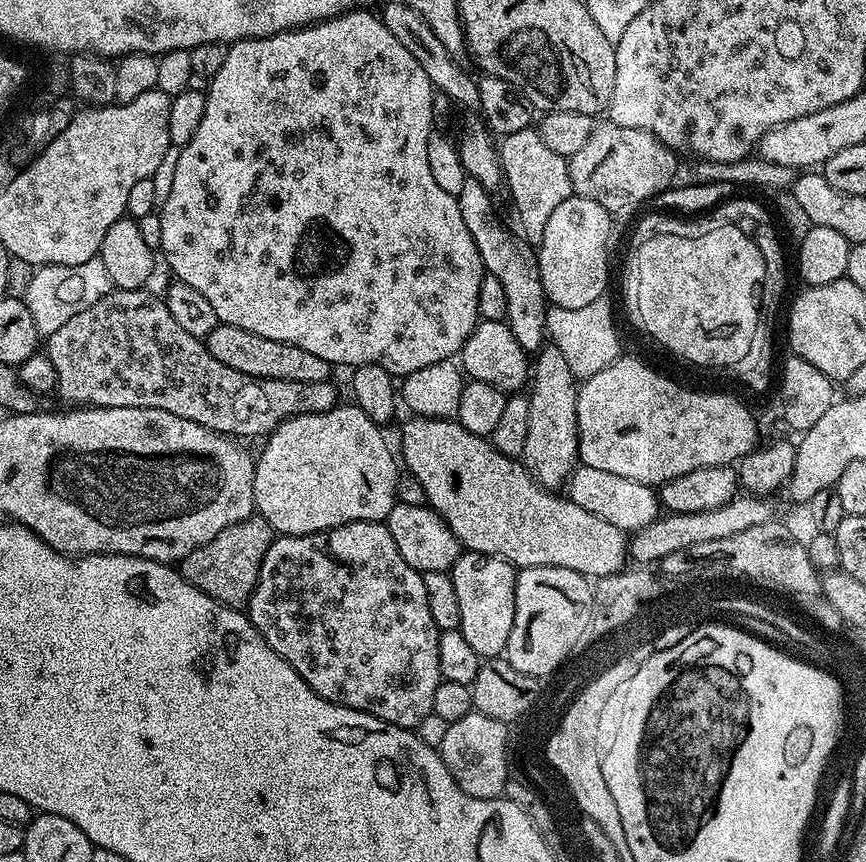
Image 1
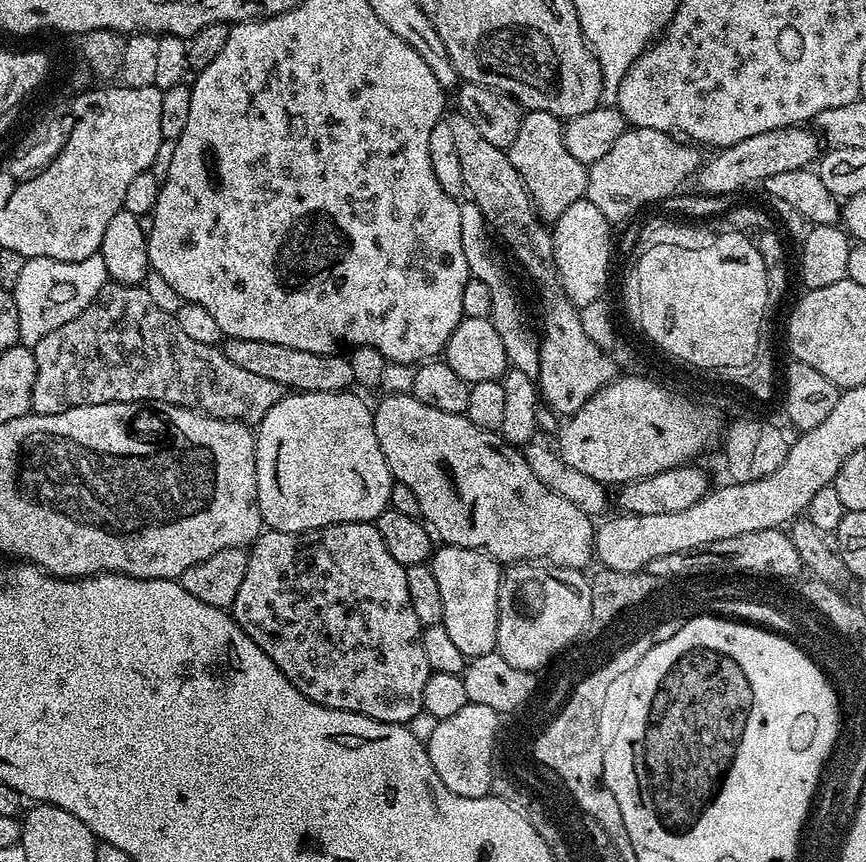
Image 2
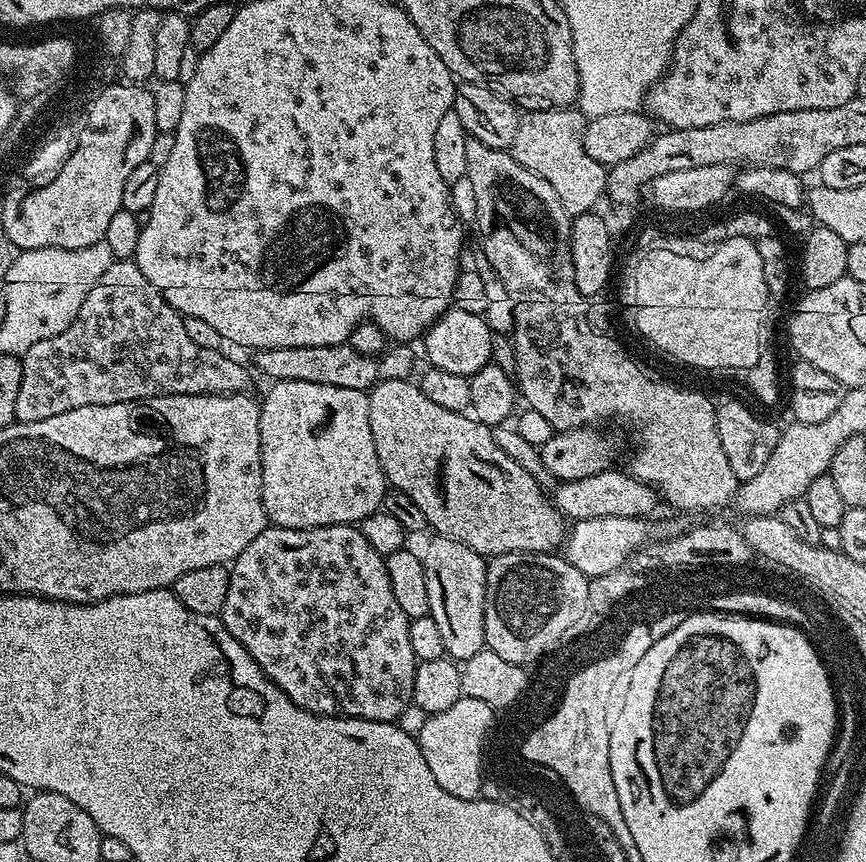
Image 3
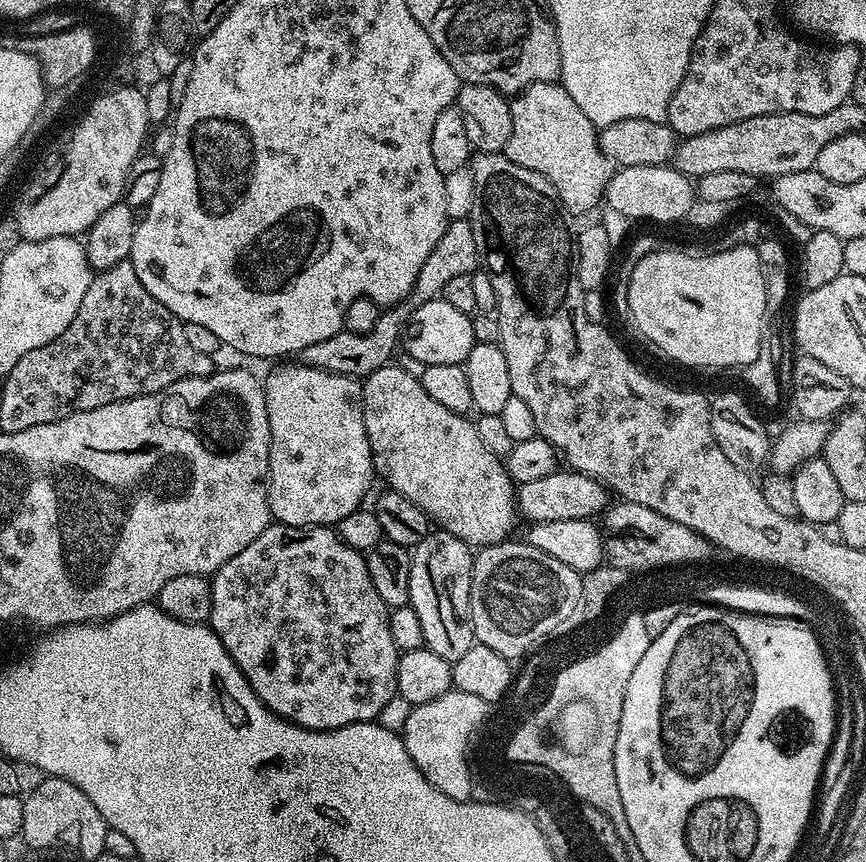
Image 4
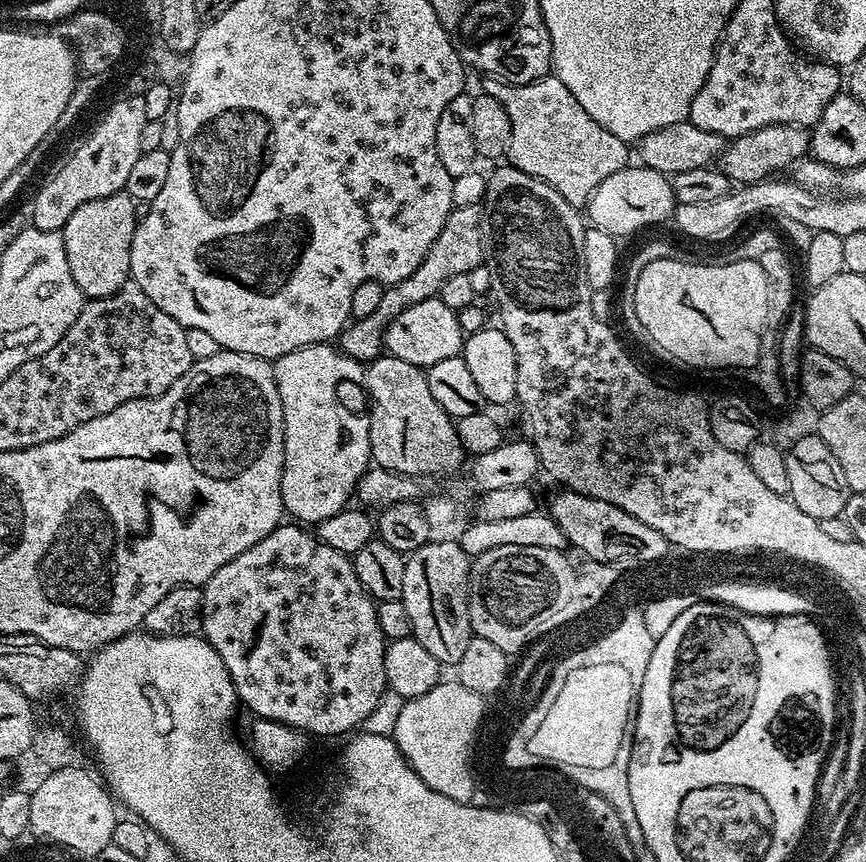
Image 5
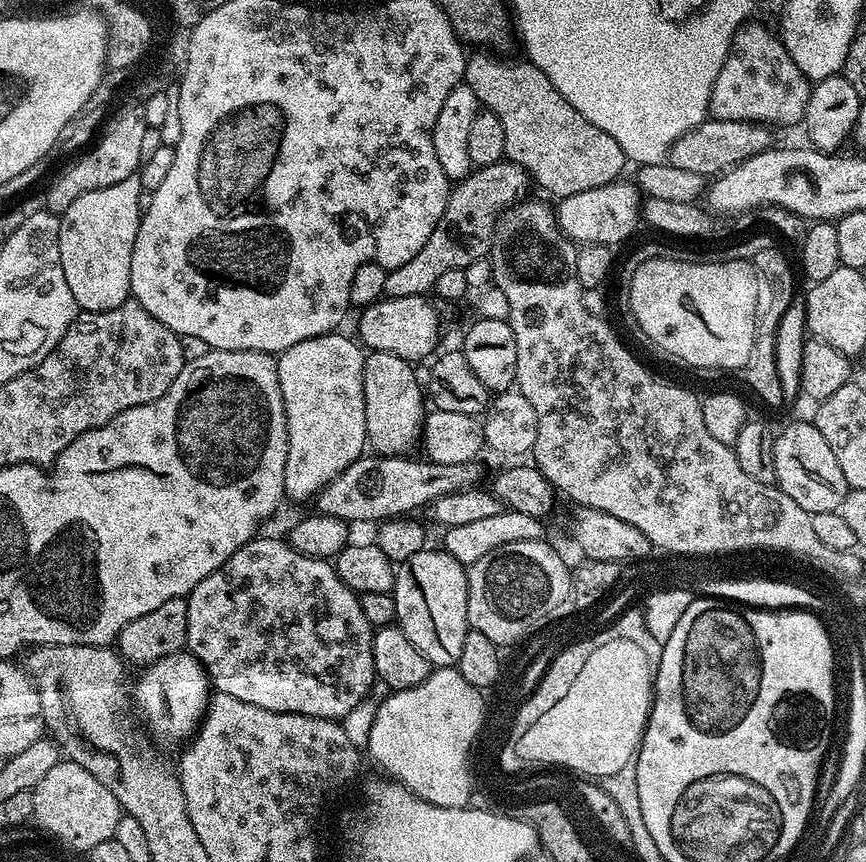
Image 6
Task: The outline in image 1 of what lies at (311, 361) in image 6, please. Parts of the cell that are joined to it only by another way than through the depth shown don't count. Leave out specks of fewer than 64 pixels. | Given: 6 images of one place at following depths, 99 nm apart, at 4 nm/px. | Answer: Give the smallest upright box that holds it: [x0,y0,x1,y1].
[254,402,398,536]

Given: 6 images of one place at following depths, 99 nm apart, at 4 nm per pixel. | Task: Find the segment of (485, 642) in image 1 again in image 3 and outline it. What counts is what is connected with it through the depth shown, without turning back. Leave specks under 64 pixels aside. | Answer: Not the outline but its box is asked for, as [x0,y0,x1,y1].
[422,535,486,662]

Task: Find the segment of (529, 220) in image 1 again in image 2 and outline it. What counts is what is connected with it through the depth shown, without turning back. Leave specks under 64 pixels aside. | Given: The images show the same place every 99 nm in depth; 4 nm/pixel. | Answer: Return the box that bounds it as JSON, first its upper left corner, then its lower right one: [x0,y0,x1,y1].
[506,111,588,222]

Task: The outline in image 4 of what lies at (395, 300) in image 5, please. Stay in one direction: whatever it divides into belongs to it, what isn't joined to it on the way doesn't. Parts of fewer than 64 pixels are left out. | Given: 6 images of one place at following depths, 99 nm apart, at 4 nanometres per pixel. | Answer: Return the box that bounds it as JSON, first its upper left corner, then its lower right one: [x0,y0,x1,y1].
[298,219,481,378]

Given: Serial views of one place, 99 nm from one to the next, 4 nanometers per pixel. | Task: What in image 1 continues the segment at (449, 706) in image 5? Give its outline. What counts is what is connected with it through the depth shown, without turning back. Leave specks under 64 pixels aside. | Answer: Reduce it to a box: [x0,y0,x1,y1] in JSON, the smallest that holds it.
[438,711,510,800]

